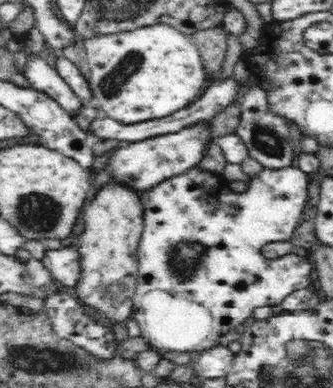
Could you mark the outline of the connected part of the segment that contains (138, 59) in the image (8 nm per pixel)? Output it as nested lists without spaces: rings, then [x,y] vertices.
[[[149,26],[149,28],[139,28],[127,34],[109,34],[109,36],[95,37],[93,40],[83,42],[82,50],[89,63],[92,79],[90,89],[93,98],[90,103],[101,106],[107,116],[119,122],[137,124],[151,118],[169,116],[175,110],[181,110],[183,106],[187,106],[191,98],[195,100],[201,97],[210,81],[200,60],[201,56],[191,43],[190,37],[169,26]]]

